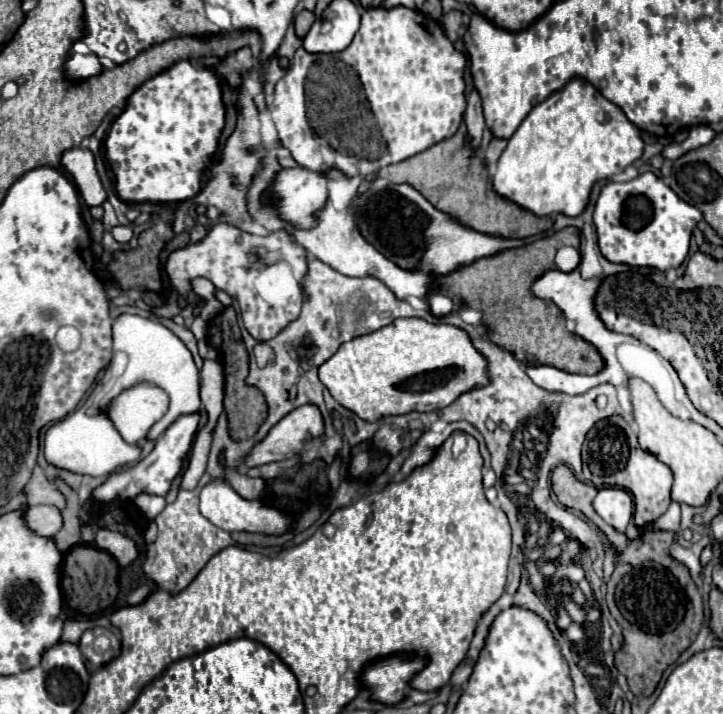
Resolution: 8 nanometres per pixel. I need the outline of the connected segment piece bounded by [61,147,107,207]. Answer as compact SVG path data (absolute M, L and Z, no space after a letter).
M69 149L63 159L61 159L63 167L71 173L83 201L87 207L99 207L107 201L107 193L97 177L95 171L95 161L89 149Z

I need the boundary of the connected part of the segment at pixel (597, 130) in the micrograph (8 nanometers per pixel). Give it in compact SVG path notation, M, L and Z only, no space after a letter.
M585 79L569 81L561 91L535 105L513 137L507 141L505 151L497 161L495 175L491 179L493 191L515 205L531 211L537 217L547 215L569 215L577 217L585 211L593 185L599 179L609 179L639 159L643 153L643 141L639 129L625 117L625 113L607 101L591 83Z

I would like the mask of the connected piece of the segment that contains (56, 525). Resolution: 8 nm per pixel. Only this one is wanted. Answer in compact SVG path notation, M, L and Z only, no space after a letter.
M35 505L29 507L25 513L25 519L29 527L45 537L53 537L61 531L63 527L63 517L61 511L55 505Z

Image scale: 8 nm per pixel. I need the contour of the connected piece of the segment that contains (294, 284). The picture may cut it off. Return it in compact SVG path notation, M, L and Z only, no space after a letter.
M221 221L209 227L201 241L173 251L165 261L169 291L177 295L177 305L181 309L205 303L205 299L191 287L193 279L205 277L215 285L215 289L237 299L245 329L257 341L271 341L281 333L281 329L285 329L285 325L289 325L289 321L297 319L297 313L301 313L301 305L305 303L301 289L305 269L307 249L285 229L269 235L253 235Z

